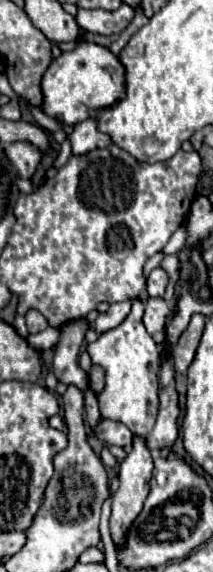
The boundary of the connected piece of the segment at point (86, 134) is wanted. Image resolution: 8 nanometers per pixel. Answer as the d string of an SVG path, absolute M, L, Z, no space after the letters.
M92 118L78 122L74 126L72 134L68 134L68 140L72 144L74 156L82 156L94 148L106 148L112 144L108 134L100 134L100 130L96 130L96 120L92 120Z

